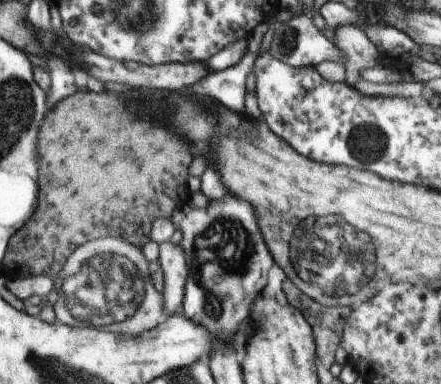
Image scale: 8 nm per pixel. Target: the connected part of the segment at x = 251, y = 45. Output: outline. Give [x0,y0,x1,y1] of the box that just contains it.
[190,22,267,112]

